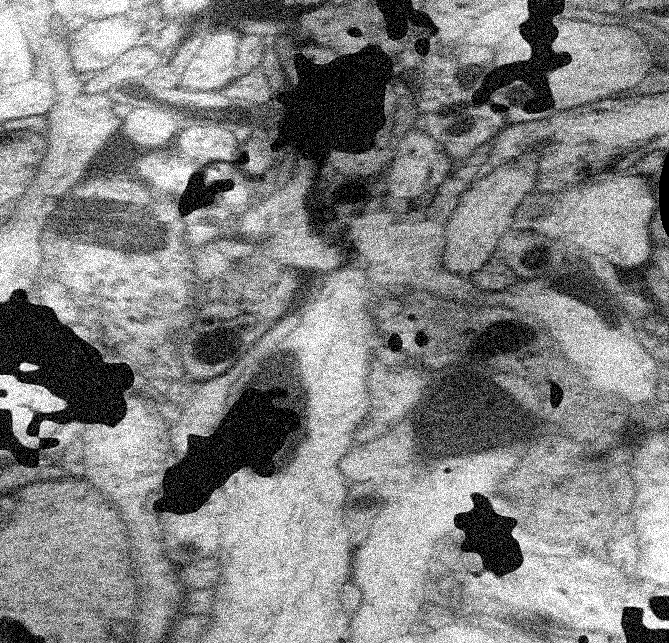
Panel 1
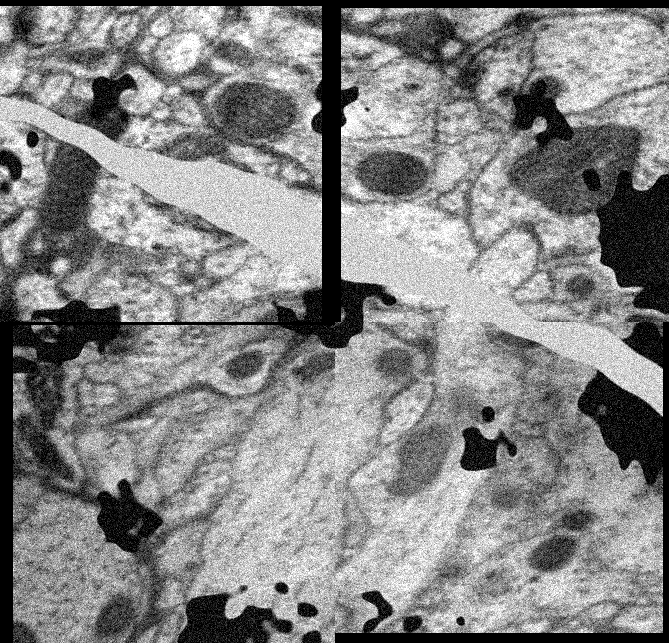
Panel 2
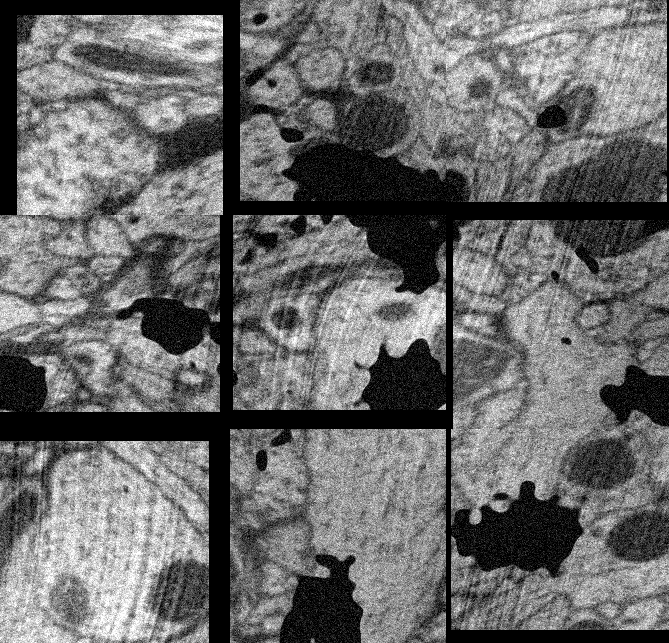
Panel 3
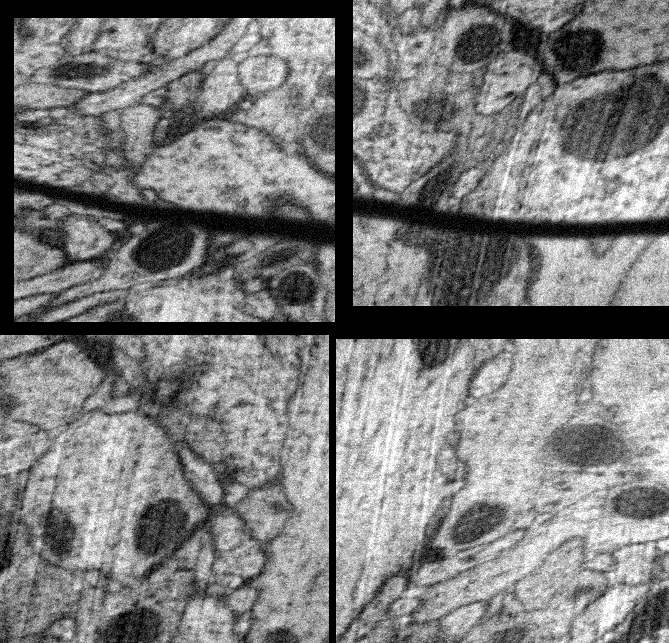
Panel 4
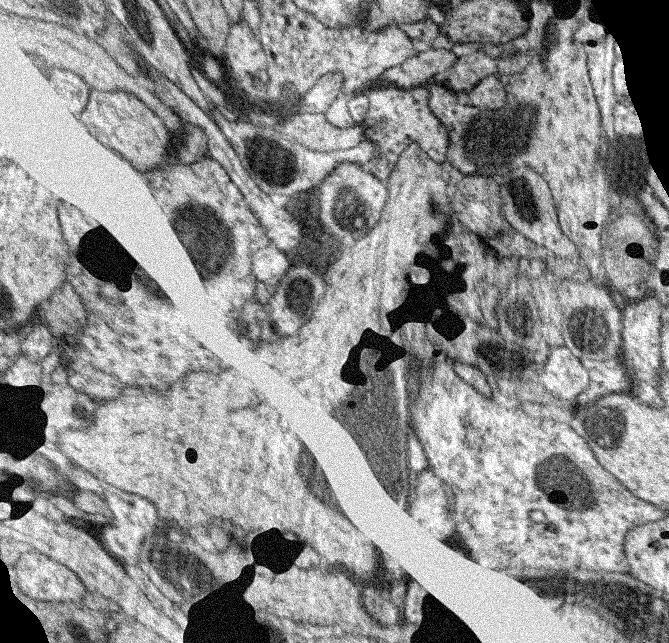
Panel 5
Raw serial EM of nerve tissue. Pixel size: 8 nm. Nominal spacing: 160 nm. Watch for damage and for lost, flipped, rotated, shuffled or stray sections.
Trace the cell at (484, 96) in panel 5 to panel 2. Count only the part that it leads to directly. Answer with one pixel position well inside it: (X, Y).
(180, 53)

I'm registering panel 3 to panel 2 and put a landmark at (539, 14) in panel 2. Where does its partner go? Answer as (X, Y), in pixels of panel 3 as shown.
(590, 18)

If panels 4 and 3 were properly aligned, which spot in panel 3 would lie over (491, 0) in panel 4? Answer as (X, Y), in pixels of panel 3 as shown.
(492, 44)

